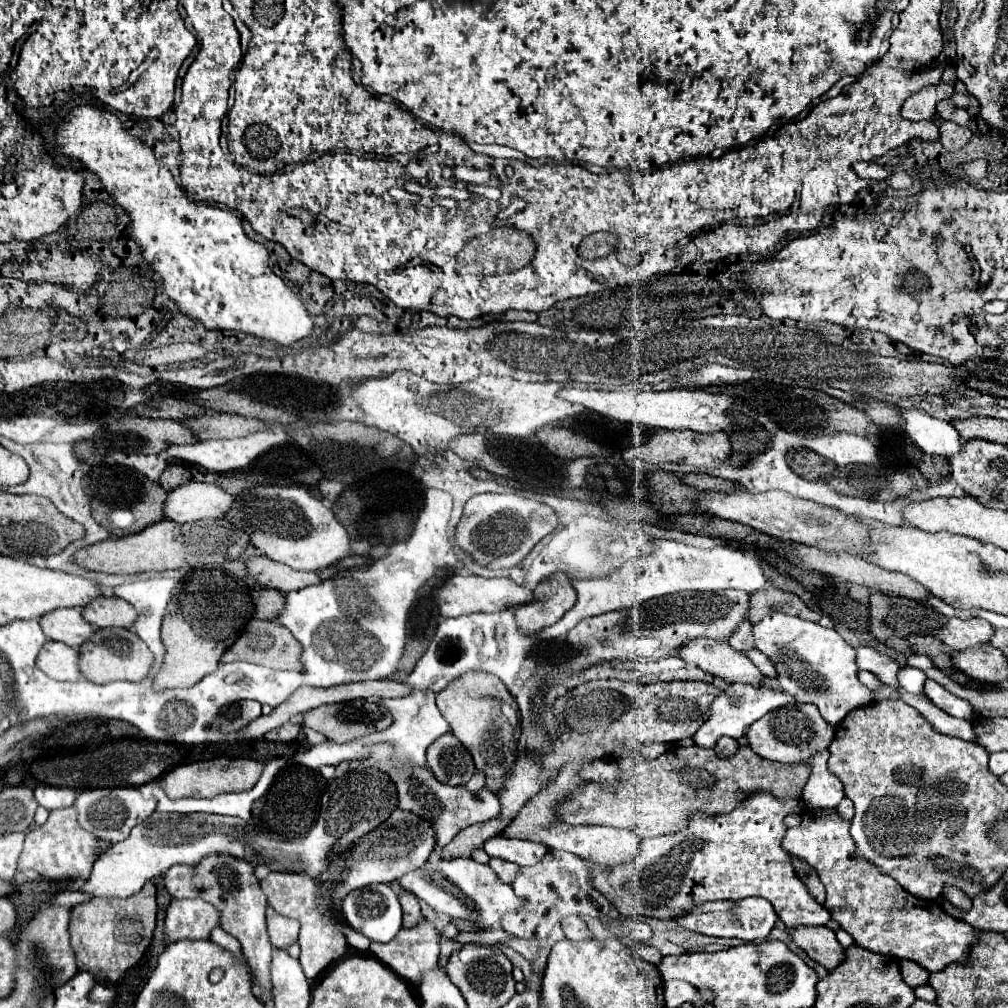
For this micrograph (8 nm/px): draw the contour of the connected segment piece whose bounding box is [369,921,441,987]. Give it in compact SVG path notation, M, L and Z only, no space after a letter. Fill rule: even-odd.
M423 921L421 925L413 927L413 929L401 929L393 941L389 943L371 943L371 953L385 963L387 967L391 967L393 973L397 973L401 979L405 979L411 985L421 985L423 973L425 971L433 971L433 967L437 965L439 959L439 933L433 929L433 925L429 925L427 921Z

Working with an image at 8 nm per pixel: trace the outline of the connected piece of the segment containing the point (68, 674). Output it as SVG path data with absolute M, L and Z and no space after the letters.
M47 641L37 657L37 665L51 679L79 681L83 675L81 669L77 667L77 657L79 657L77 649L59 641Z

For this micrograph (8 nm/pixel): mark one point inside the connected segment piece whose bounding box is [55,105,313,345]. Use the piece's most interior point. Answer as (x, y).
(216, 274)

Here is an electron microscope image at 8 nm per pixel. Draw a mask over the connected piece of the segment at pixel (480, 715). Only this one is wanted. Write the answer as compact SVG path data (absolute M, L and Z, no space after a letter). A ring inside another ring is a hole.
M467 673L437 695L437 707L451 725L453 735L473 755L475 767L485 775L485 787L495 793L503 787L503 779L517 761L517 739L521 733L517 703L505 685L489 673Z

